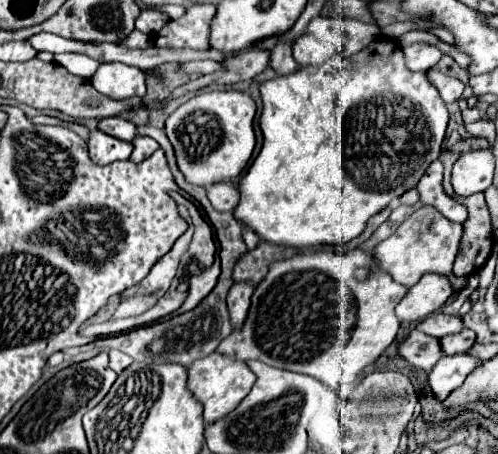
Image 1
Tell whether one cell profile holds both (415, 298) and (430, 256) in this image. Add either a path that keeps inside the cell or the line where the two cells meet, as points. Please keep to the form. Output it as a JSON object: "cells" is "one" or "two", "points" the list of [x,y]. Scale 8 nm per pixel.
{"cells":"two","points":[[408,289],[411,286],[414,286],[424,275],[427,275],[428,273],[437,273],[443,276],[447,276],[447,278],[451,281],[454,291]]}

